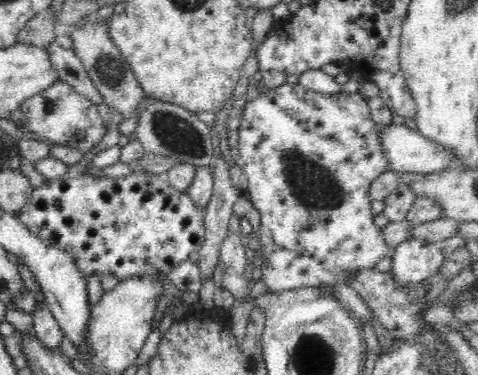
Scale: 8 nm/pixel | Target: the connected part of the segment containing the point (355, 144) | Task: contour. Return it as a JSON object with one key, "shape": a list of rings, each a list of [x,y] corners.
{"shape":[[[299,83],[281,84],[277,88],[269,87],[266,93],[253,94],[243,103],[243,120],[239,126],[237,151],[239,156],[235,159],[235,163],[242,168],[248,180],[248,189],[246,196],[252,201],[254,209],[260,213],[260,243],[262,252],[262,280],[266,283],[269,292],[281,292],[288,290],[297,290],[297,288],[320,288],[323,284],[347,283],[351,276],[356,276],[357,272],[361,272],[363,268],[371,268],[381,262],[385,256],[391,258],[394,248],[385,243],[381,229],[375,225],[373,219],[373,211],[371,211],[372,199],[370,198],[371,183],[379,178],[383,172],[389,171],[389,159],[387,155],[381,151],[381,139],[379,139],[380,126],[373,120],[369,110],[369,103],[354,92],[346,94],[345,91],[333,96],[325,96],[318,92],[313,92]]]}

